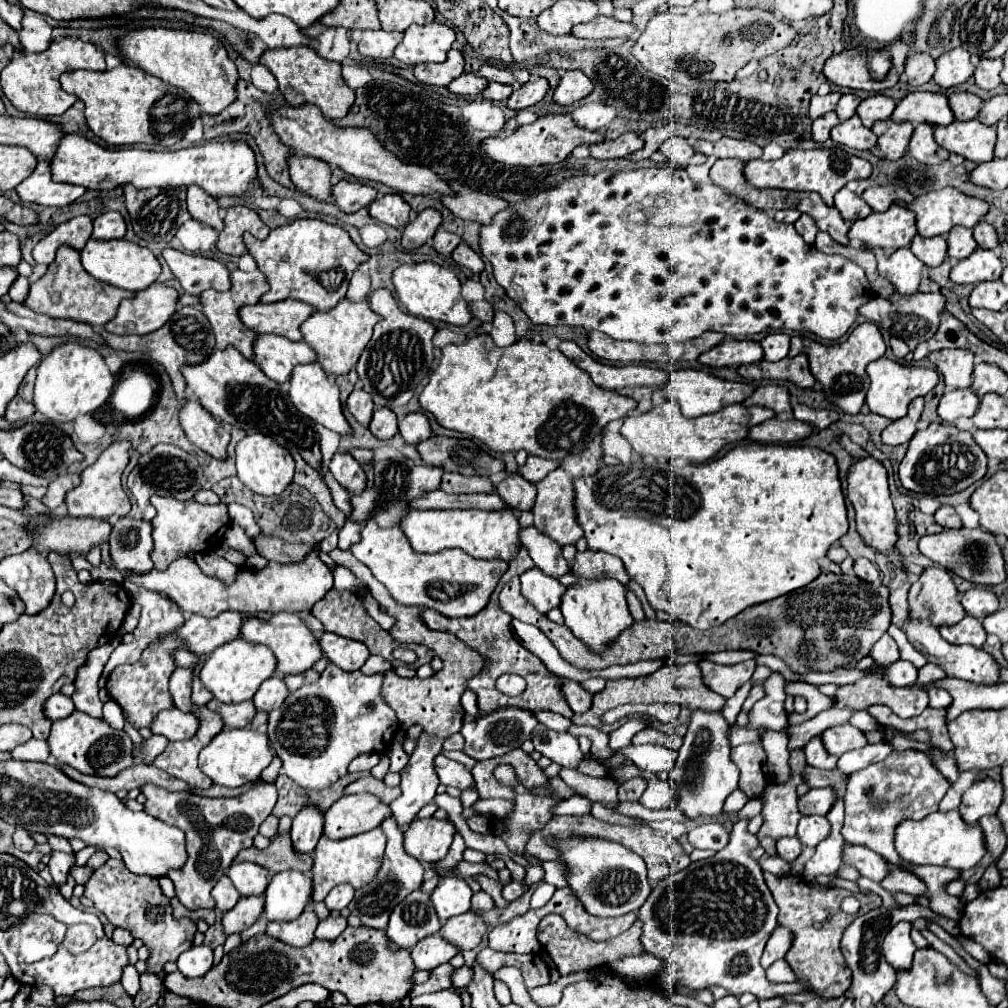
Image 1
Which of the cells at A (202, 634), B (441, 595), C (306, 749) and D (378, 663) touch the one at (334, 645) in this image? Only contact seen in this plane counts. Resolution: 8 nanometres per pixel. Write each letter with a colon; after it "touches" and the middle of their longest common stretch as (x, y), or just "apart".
A: apart
B: apart
C: touches (343, 669)
D: touches (364, 662)

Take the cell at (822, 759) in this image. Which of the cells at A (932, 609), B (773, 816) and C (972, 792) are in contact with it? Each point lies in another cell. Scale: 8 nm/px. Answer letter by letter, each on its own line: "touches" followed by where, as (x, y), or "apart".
A: apart
B: touches (804, 757)
C: apart

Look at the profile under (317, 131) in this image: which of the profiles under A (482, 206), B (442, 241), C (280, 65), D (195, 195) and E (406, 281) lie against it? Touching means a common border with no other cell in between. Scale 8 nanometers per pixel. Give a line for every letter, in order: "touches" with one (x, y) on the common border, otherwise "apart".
A: touches (449, 188)
B: apart
C: touches (312, 105)
D: apart
E: apart

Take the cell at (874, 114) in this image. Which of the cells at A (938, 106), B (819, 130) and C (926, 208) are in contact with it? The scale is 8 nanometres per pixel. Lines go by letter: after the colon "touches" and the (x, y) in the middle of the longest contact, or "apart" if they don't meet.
A: touches (893, 110)
B: apart
C: apart

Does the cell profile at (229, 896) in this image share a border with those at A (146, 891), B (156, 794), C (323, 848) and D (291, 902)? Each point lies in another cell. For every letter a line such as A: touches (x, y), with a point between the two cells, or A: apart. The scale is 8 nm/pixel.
A: apart
B: touches (212, 890)
C: apart
D: apart

